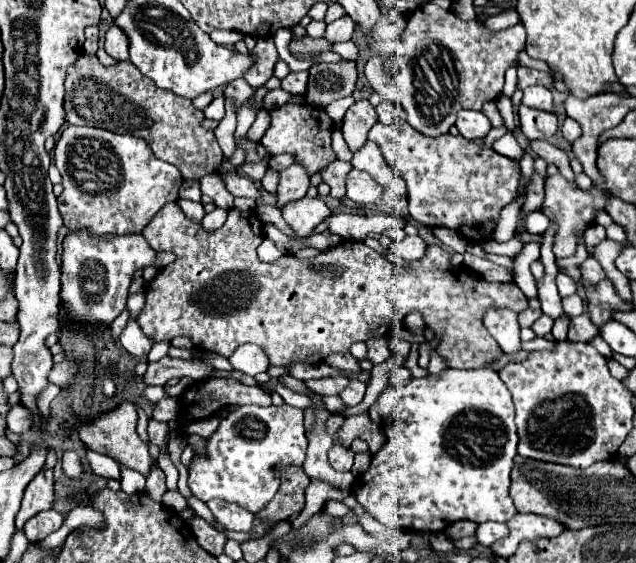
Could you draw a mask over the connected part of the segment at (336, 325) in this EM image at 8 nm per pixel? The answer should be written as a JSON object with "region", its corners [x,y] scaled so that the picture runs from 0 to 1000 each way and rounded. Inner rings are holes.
{"region":[[[263,361],[241,396],[228,403],[225,421],[241,442],[275,449],[275,464],[256,474],[228,513],[228,545],[212,570],[225,591],[241,606],[269,606],[278,595],[291,595],[310,620],[335,623],[351,634],[363,634],[376,613],[401,609],[423,631],[426,648],[486,645],[505,648],[517,627],[546,627],[552,609],[577,606],[583,599],[608,595],[621,552],[643,556],[659,549],[671,581],[681,591],[693,591],[693,613],[687,627],[706,652],[750,655],[769,652],[788,631],[778,602],[759,581],[759,556],[769,545],[800,545],[819,556],[832,545],[829,528],[810,503],[766,503],[763,496],[741,488],[731,474],[712,474],[706,467],[709,449],[681,435],[662,464],[649,464],[643,478],[631,481],[615,471],[612,460],[580,442],[571,428],[539,425],[530,439],[505,446],[492,460],[467,460],[464,453],[445,453],[432,467],[410,467],[401,442],[410,432],[410,393],[398,375],[360,371],[360,385],[341,410],[322,410],[316,400],[297,393],[278,361]]]}

